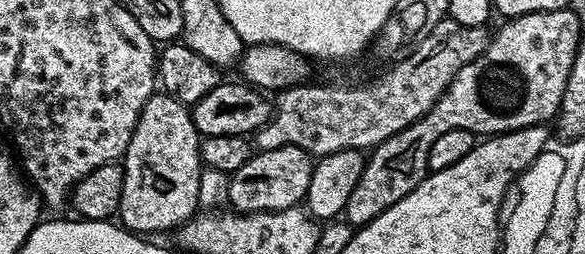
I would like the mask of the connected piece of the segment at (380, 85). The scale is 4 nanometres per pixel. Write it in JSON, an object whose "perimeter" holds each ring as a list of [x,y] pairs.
{"perimeter":[[[447,17],[374,83],[362,87],[320,87],[314,81],[306,81],[300,87],[286,87],[276,96],[273,115],[255,132],[256,146],[262,151],[298,147],[314,157],[375,148],[426,115],[459,69],[471,65],[487,49],[490,38],[485,27],[459,25],[459,21]]]}

